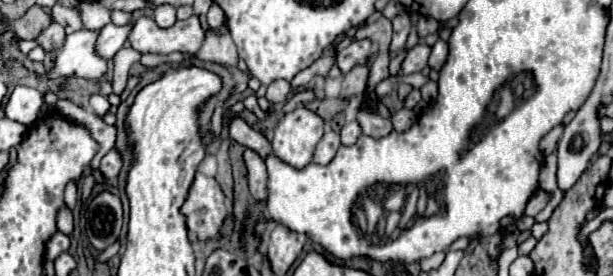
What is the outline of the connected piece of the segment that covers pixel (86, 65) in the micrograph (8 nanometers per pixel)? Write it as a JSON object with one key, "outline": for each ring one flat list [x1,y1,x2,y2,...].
{"outline":[[81,29,67,35,65,47,57,53,55,69,45,75,49,79,59,79,65,75,85,77,85,79,101,79,107,73,107,59,95,53,95,41,99,31]]}

